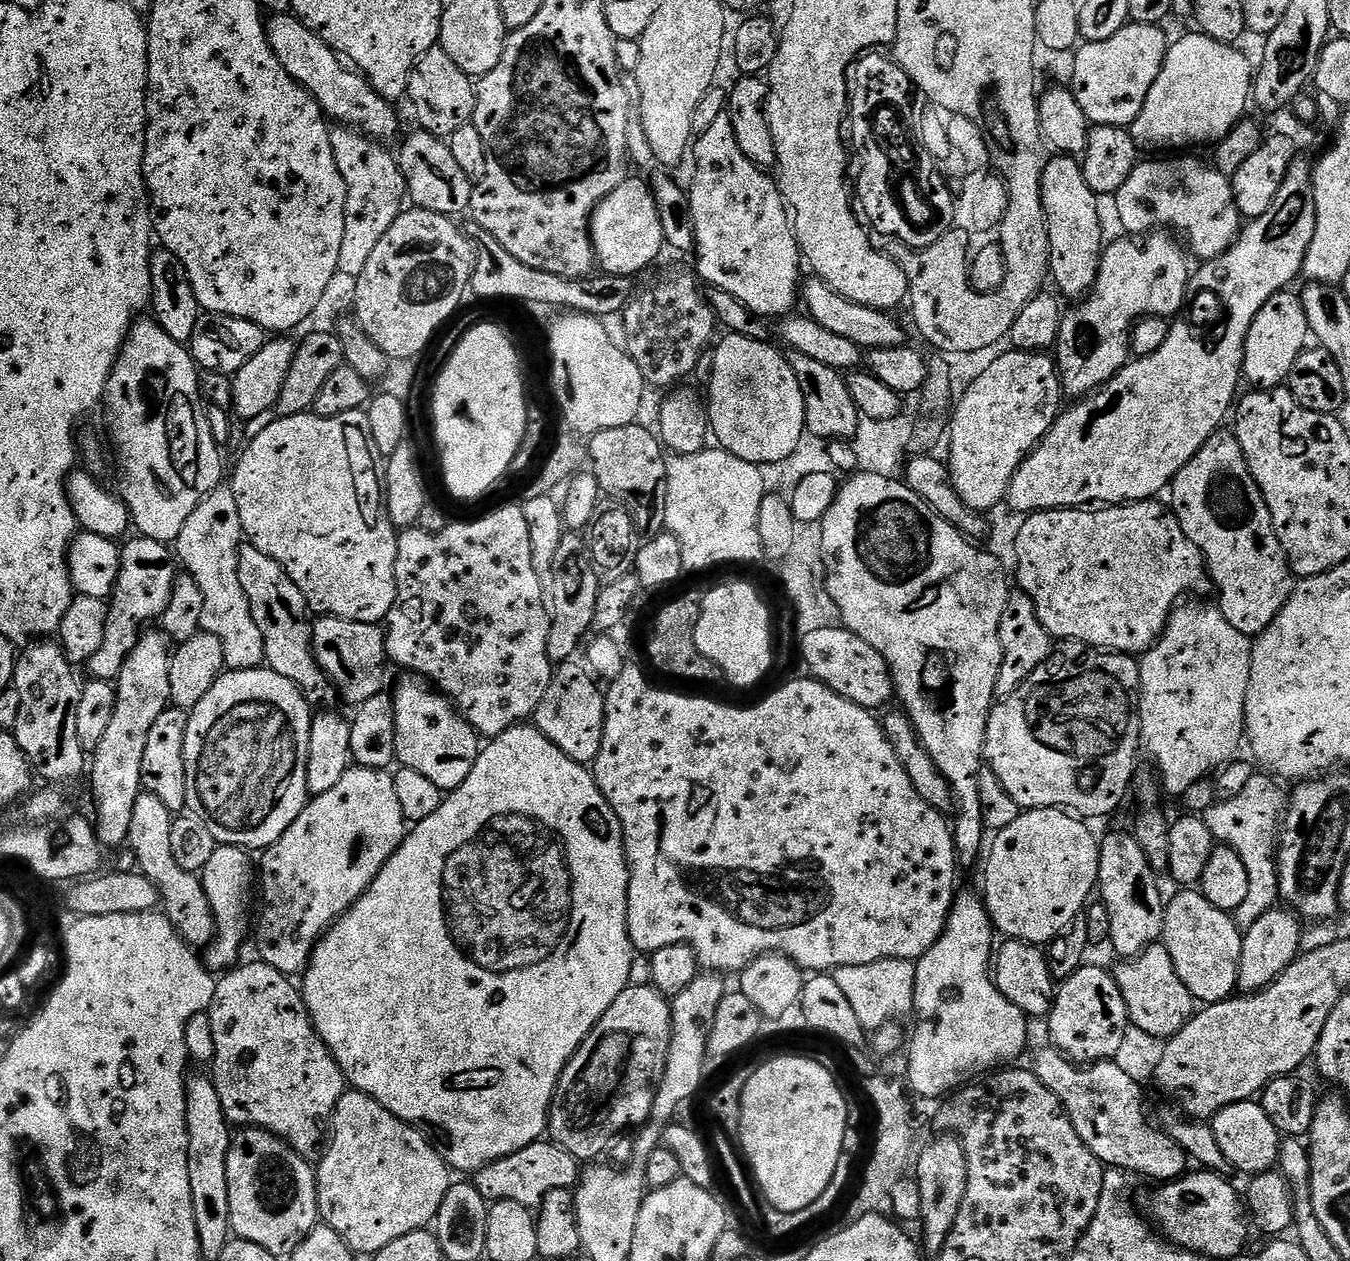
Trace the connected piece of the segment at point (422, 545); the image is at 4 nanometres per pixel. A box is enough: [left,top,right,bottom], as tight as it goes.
[384,503,554,738]

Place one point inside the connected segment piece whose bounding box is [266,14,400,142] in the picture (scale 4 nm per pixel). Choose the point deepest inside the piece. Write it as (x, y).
(347, 96)

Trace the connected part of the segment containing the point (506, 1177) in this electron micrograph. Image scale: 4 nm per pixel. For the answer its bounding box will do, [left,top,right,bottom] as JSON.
[474,1142,581,1210]

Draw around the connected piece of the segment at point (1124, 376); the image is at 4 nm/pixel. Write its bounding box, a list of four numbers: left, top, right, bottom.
[1006,158,1316,514]

